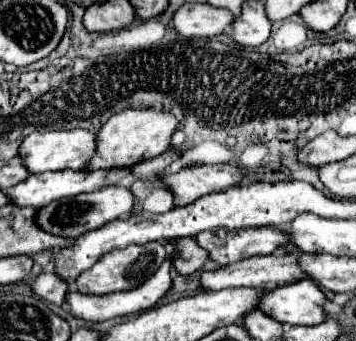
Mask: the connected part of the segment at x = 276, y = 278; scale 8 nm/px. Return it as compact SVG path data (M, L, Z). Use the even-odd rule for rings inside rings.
M269 254L269 256L253 256L215 272L203 272L201 288L223 290L223 288L253 286L273 290L279 288L281 284L301 280L301 276L305 276L305 272L301 272L301 266L297 266L295 256Z

